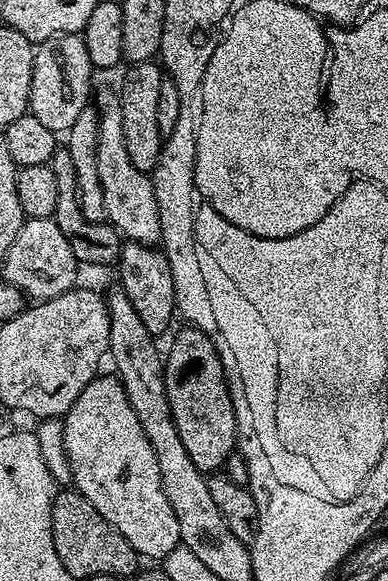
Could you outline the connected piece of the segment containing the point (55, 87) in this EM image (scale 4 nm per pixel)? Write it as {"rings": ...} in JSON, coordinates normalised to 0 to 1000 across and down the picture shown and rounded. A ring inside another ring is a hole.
{"rings":[[[214,59],[142,60],[106,67],[90,76],[82,98],[82,138],[77,139],[77,194],[119,215],[119,222],[170,229],[201,208],[201,194],[229,182],[240,162],[237,127],[242,117],[232,91],[222,91]]]}

